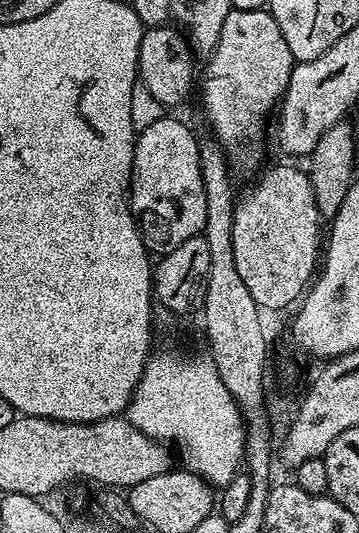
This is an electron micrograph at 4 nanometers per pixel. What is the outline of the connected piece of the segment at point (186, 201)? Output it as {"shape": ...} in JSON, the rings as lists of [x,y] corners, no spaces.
{"shape":[[[162,114],[159,120],[154,120],[146,129],[137,133],[134,141],[134,161],[132,162],[132,174],[130,175],[130,209],[134,215],[134,221],[138,224],[138,233],[144,242],[147,252],[151,254],[165,254],[176,250],[180,242],[188,242],[188,238],[199,235],[206,226],[206,207],[204,206],[204,182],[200,182],[200,154],[198,153],[199,137],[182,120],[177,120],[177,115]]]}

